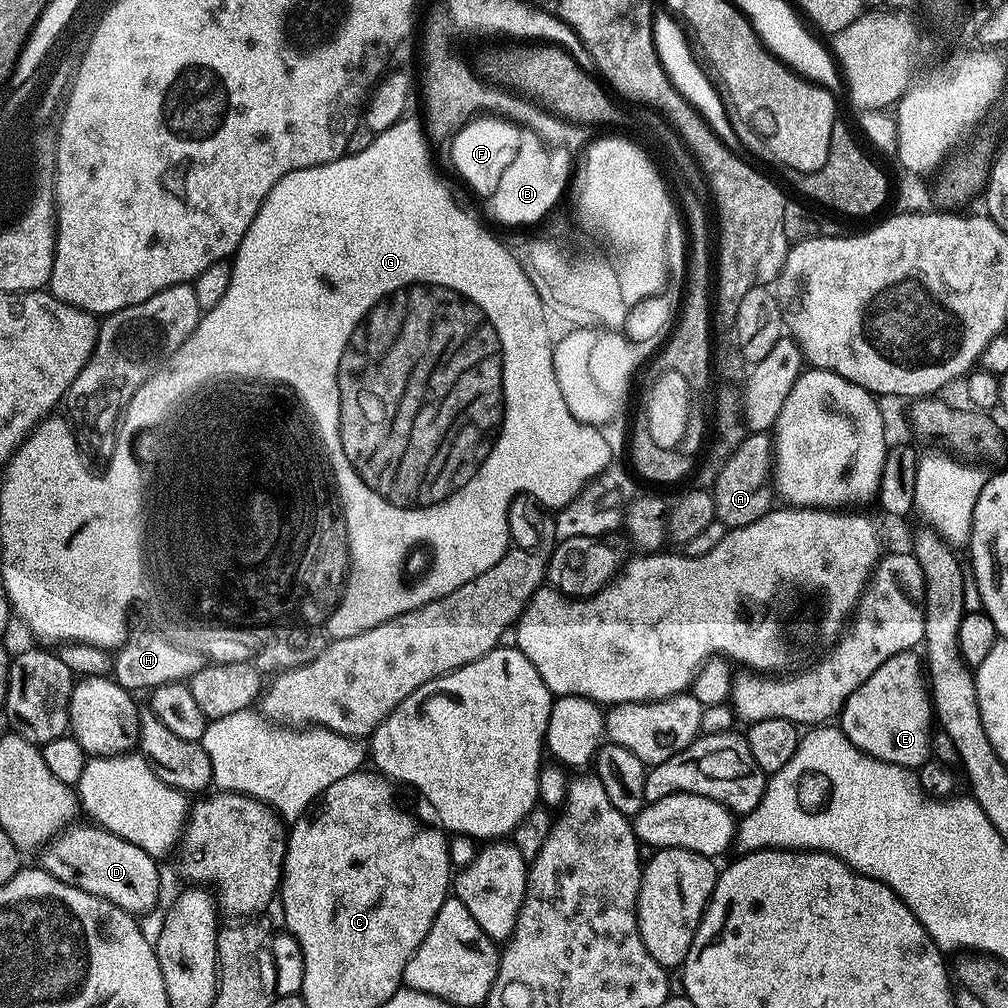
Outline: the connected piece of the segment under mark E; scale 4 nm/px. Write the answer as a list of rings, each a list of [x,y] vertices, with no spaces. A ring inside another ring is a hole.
[[[915,651],[894,654],[850,698],[838,717],[838,727],[864,752],[903,768],[919,769],[934,752],[934,709],[926,672]]]

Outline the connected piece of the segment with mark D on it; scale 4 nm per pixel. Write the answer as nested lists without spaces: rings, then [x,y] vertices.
[[[101,826],[92,828],[71,827],[56,838],[44,851],[42,867],[54,878],[81,888],[86,894],[109,900],[123,912],[131,912],[137,918],[157,911],[160,898],[160,871],[157,861],[146,850]]]

